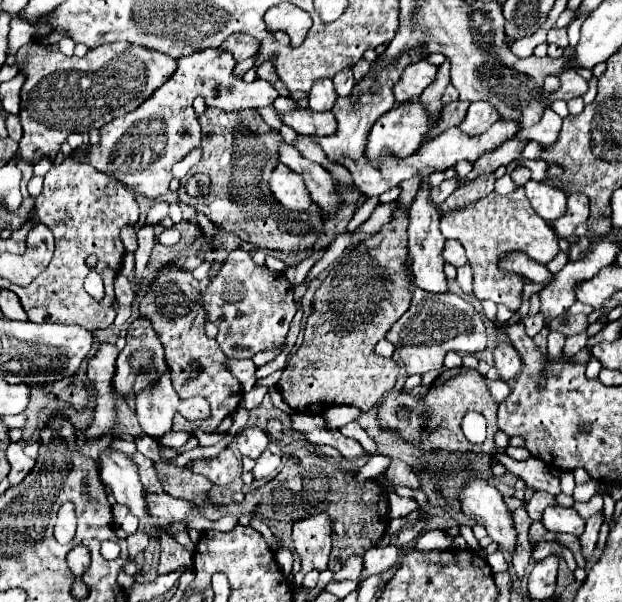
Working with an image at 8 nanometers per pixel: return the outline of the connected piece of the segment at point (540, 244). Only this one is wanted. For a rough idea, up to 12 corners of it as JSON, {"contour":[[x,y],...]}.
{"contour":[[523,186],[445,212],[477,300],[521,306],[523,278],[497,254],[523,250],[547,264],[557,234]]}

